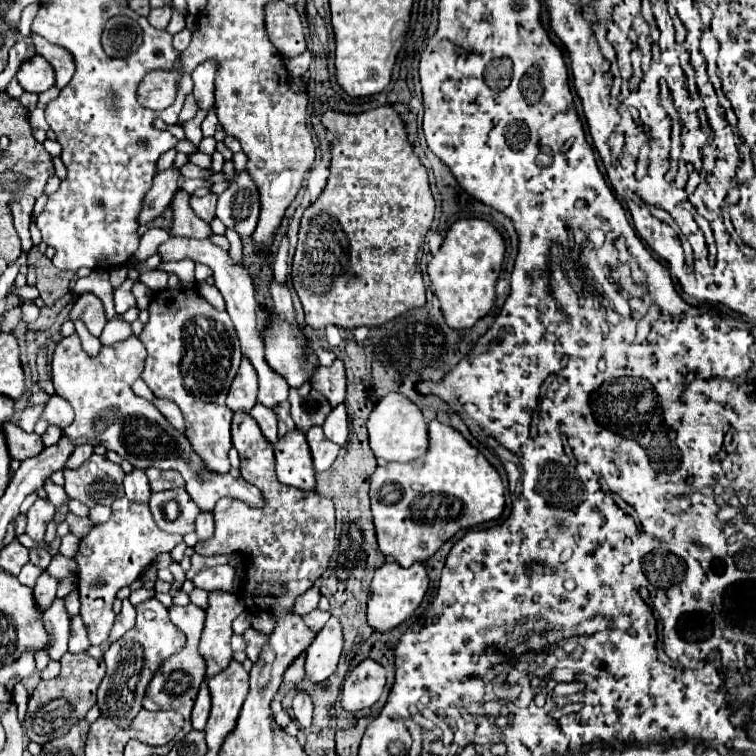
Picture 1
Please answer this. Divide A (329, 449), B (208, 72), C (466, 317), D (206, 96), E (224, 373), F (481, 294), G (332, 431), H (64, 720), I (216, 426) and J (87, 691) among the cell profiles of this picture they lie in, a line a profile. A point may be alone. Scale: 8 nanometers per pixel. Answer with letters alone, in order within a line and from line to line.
A
B D
C F
E I
G
H J

